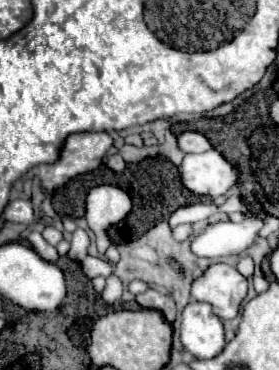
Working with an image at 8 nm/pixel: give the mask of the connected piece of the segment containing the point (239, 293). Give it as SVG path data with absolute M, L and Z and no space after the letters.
M215 263L193 283L191 297L211 303L219 319L235 319L241 301L247 297L247 279L235 267Z

